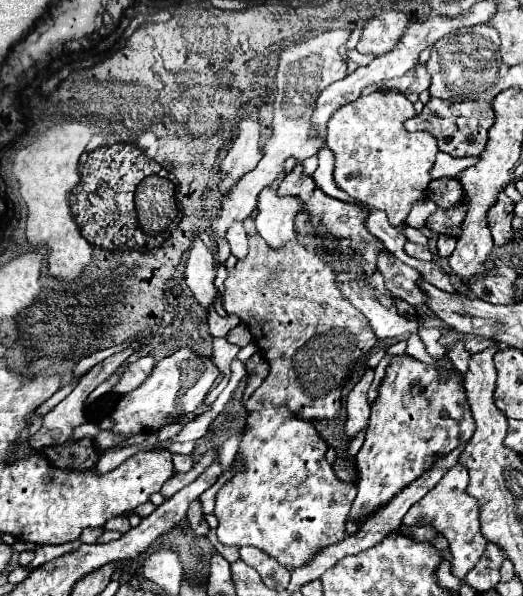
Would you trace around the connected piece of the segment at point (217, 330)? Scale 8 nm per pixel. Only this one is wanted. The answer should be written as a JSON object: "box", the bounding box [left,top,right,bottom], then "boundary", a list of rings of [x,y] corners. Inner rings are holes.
{"box":[207,301,239,337],"boundary":[[[215,301],[207,309],[207,321],[209,321],[209,333],[213,337],[227,337],[227,333],[239,325],[239,319],[237,317],[231,317],[231,315],[221,317],[215,311]]]}

